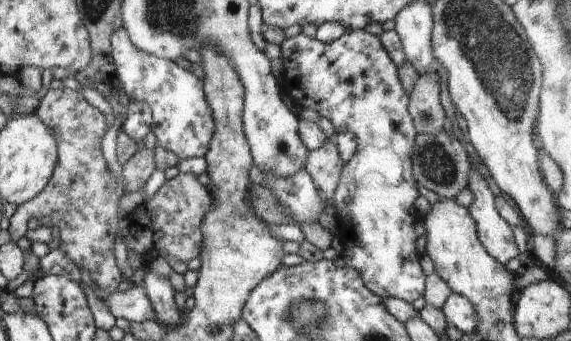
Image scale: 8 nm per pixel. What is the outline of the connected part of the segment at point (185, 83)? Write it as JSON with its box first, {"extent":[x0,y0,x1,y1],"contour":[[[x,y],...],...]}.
{"extent":[110,28,215,161],"contour":[[[125,28],[112,33],[110,42],[115,71],[125,93],[131,100],[151,107],[153,122],[150,129],[157,137],[156,145],[172,151],[179,161],[204,158],[215,131],[215,121],[205,99],[203,80],[175,61],[141,51],[134,46]]]}

